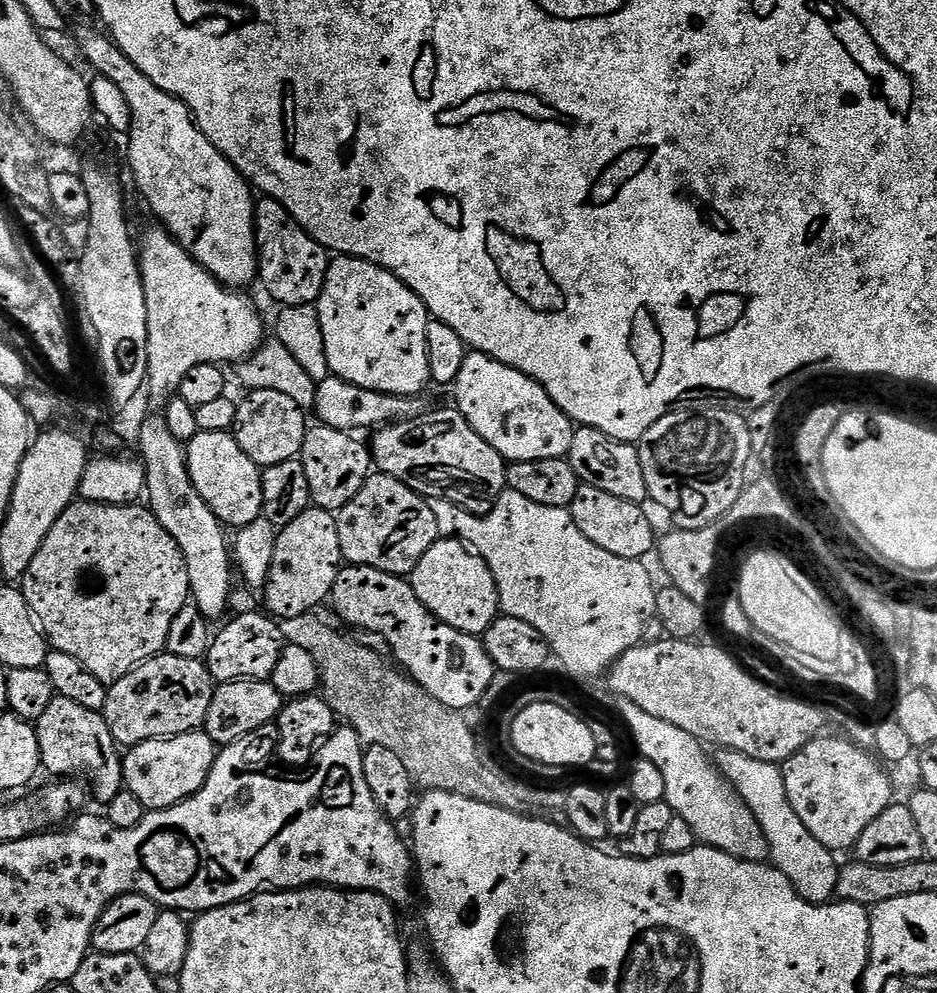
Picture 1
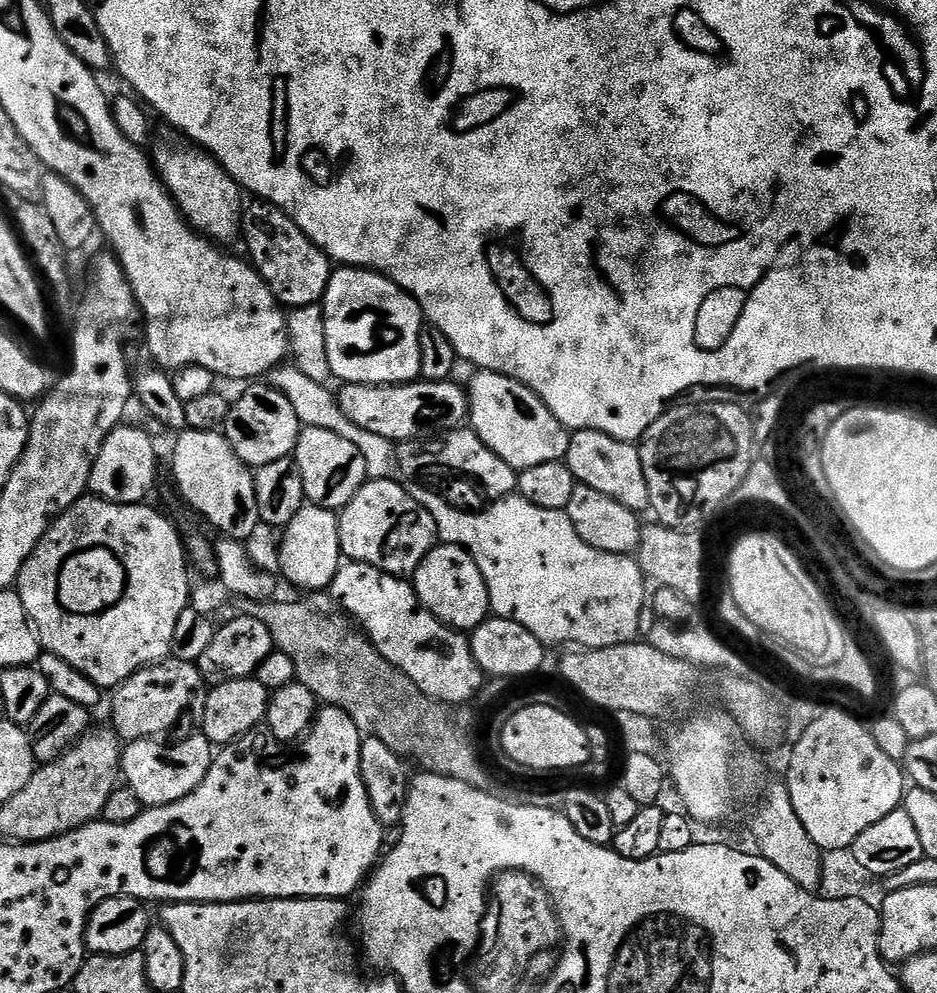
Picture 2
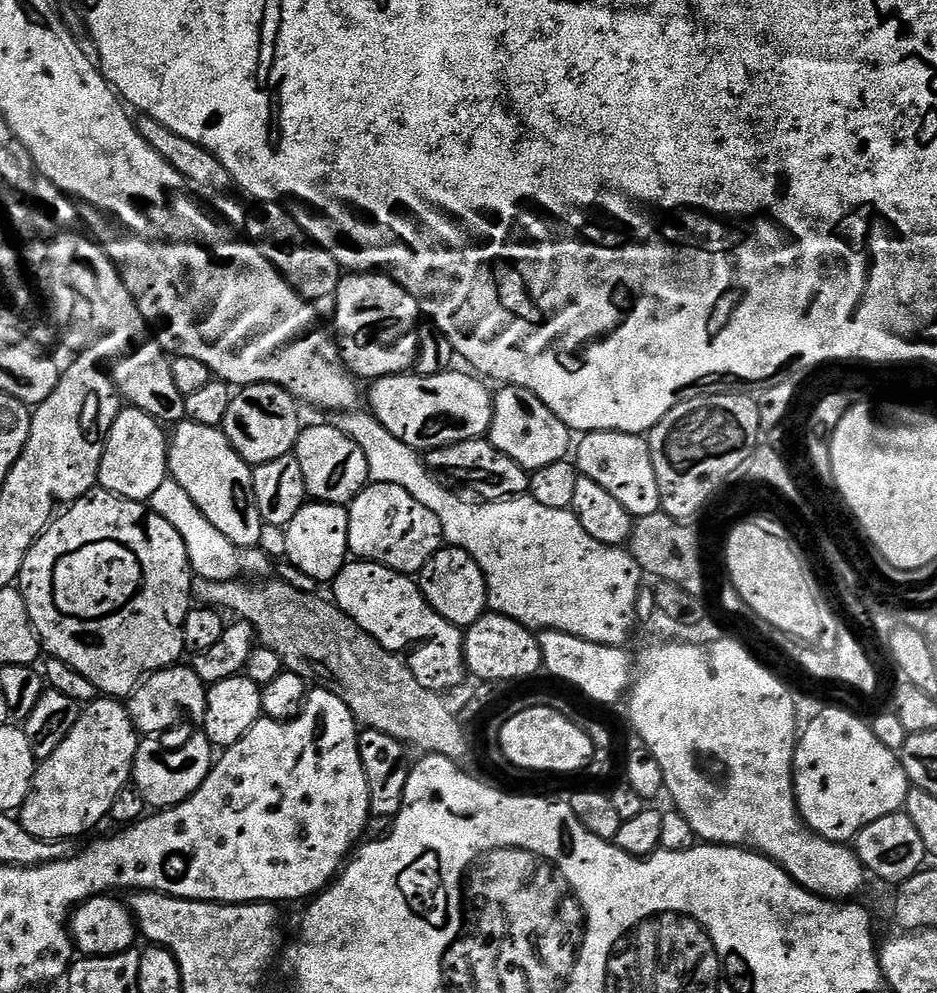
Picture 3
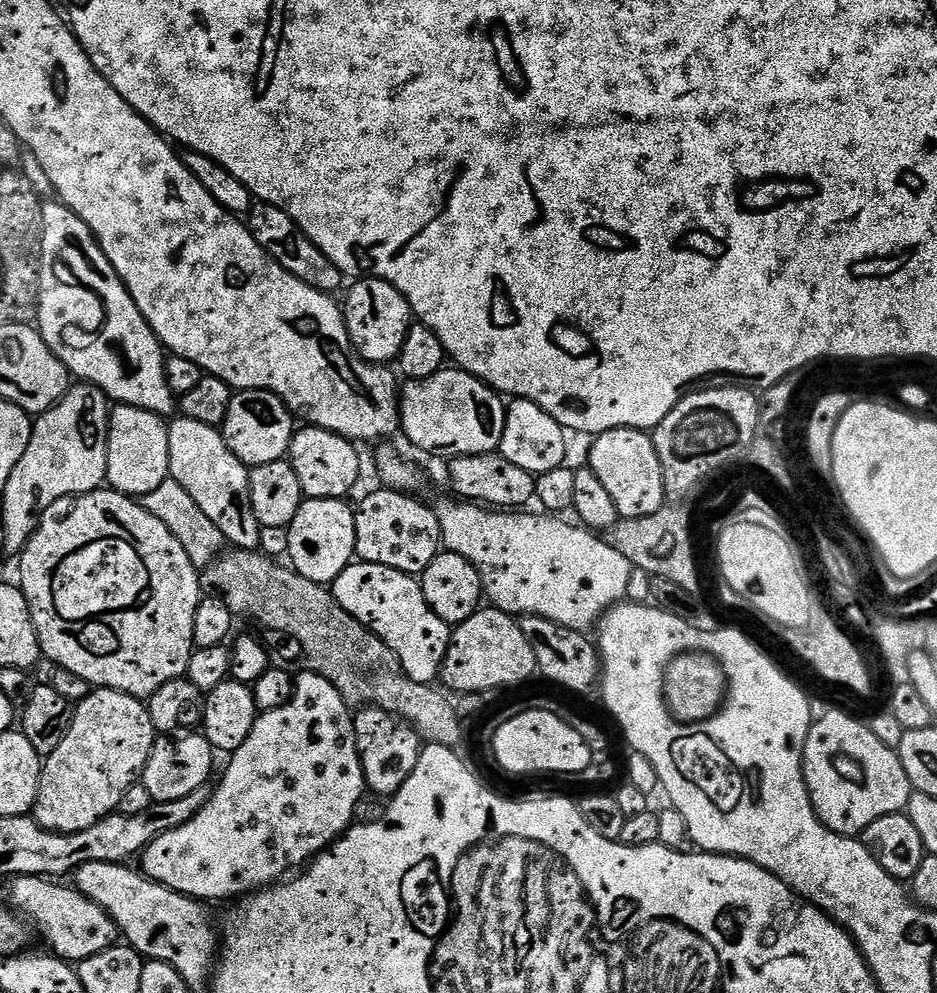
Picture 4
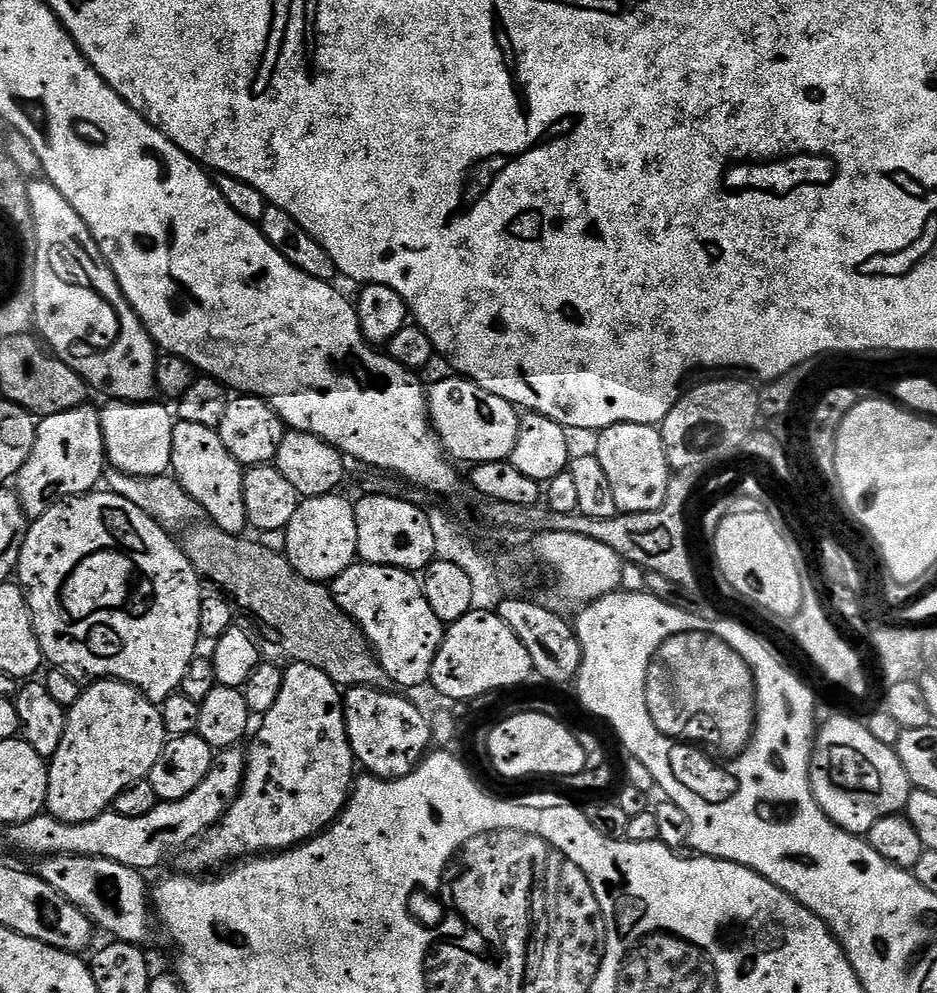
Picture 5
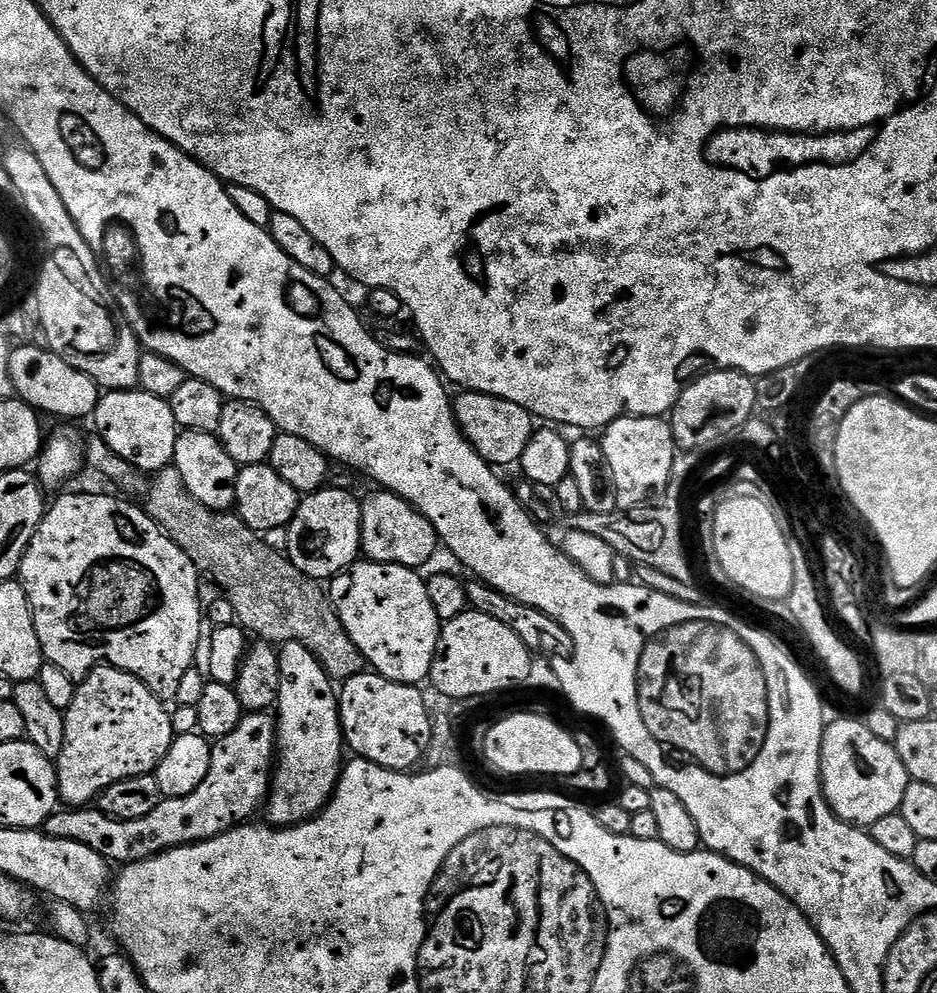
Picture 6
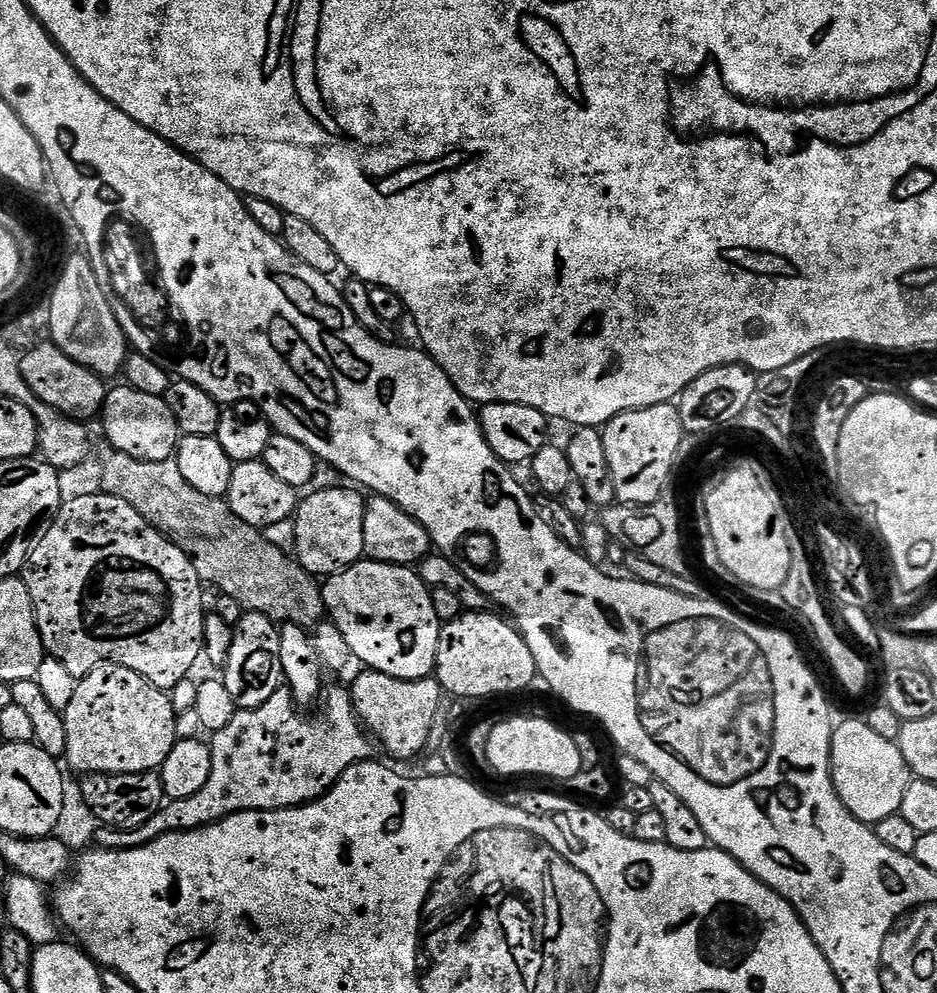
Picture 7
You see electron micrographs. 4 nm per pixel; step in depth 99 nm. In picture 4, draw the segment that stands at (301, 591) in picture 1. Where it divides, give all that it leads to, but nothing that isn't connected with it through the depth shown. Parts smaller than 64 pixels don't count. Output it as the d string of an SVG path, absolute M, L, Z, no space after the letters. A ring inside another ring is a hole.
M305 499L298 514L294 514L294 522L289 524L287 529L287 559L294 571L302 574L302 578L310 578L310 582L328 586L338 578L338 574L342 574L342 570L346 570L348 564L353 563L356 556L356 514L353 505L348 505L348 502L344 500Z

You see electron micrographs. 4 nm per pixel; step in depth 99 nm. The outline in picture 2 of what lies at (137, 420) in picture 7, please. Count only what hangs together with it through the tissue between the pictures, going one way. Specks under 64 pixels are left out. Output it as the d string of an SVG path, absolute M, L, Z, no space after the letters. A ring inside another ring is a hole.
M127 424L117 426L102 442L88 479L88 492L115 504L143 504L156 484L156 444L142 429Z

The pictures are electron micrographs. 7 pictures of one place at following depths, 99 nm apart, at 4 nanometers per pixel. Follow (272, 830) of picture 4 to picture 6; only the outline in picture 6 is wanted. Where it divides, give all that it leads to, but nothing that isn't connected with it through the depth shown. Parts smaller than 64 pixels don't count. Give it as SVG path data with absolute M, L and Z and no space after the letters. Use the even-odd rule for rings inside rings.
M286 644L280 653L280 693L274 705L276 735L278 737L278 759L274 764L272 786L268 789L268 798L262 808L262 816L271 827L292 828L312 819L323 810L336 783L340 781L342 765L345 763L346 745L344 732L340 728L340 701L338 688L327 670L320 665L318 658L301 644Z

